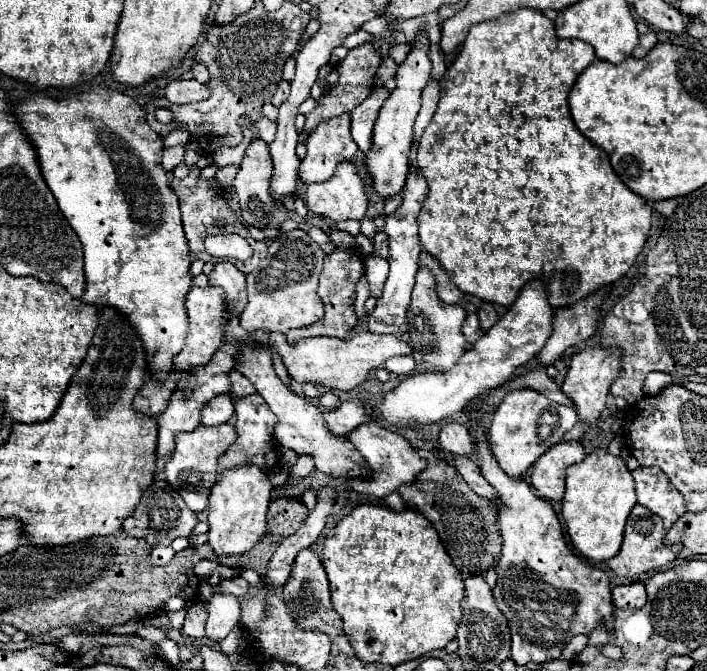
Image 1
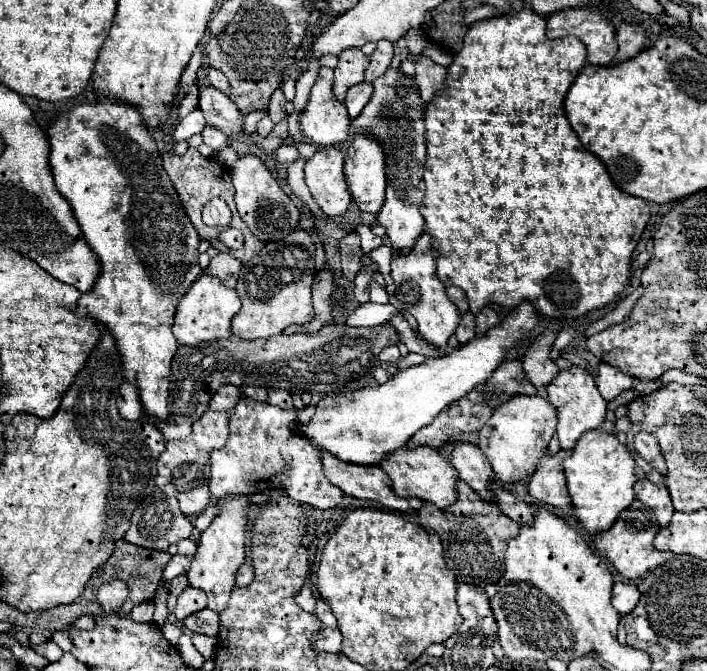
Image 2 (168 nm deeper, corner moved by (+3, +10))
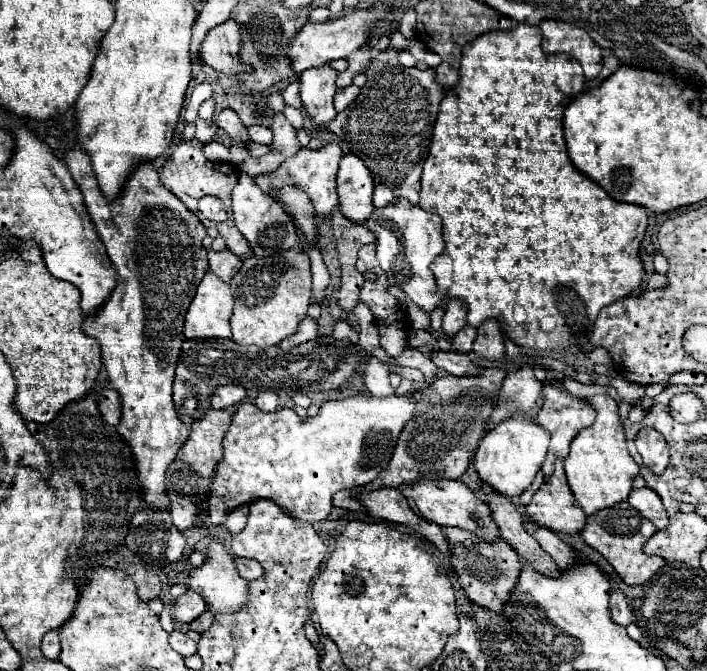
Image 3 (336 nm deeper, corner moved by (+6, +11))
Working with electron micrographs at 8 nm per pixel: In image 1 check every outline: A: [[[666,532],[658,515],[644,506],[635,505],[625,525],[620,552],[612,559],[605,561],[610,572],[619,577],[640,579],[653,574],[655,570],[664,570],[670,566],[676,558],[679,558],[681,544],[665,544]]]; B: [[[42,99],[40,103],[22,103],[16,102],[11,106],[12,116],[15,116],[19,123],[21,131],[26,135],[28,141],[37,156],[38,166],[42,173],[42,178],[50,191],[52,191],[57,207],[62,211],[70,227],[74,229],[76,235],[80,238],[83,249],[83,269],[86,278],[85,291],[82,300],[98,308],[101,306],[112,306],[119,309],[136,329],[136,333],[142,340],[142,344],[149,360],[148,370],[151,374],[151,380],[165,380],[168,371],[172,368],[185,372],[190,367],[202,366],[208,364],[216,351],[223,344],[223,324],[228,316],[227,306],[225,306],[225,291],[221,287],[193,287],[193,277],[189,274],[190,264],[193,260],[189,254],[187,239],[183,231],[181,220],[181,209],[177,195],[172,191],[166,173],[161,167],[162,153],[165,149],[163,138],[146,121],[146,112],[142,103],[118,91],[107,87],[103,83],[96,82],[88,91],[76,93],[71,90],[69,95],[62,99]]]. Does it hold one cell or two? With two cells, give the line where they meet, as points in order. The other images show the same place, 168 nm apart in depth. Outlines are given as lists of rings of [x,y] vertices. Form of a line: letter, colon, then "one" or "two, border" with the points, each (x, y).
A: one
B: two, border (192, 286), (186, 293), (184, 303), (188, 328), (182, 348), (173, 357), (173, 367)

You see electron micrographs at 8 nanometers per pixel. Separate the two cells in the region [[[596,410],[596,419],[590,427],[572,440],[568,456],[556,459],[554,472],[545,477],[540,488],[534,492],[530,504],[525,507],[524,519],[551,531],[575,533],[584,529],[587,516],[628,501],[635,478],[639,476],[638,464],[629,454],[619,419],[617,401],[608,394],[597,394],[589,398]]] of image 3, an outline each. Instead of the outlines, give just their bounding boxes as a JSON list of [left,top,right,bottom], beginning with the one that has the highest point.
[[564,393,639,517],[524,459,587,533]]

